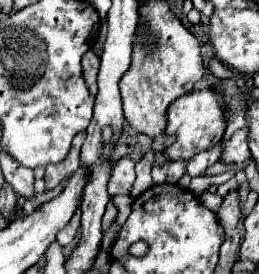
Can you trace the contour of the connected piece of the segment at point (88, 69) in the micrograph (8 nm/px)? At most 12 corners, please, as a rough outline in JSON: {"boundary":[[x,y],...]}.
{"boundary":[[92,50],[82,58],[84,80],[96,94],[100,58]]}

